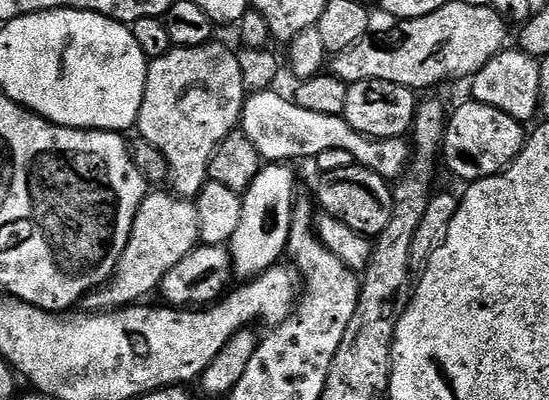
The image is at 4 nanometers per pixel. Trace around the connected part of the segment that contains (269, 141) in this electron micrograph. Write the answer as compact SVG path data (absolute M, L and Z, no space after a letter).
M263 90L260 94L249 93L244 99L244 110L240 113L240 126L246 137L250 140L250 144L254 144L254 148L258 148L260 157L265 163L288 164L293 161L291 158L308 158L308 160L314 160L319 154L326 152L330 148L342 148L342 152L350 152L350 156L355 165L364 166L367 170L373 170L375 174L382 176L383 178L396 180L407 171L410 161L410 146L404 138L368 138L365 134L360 134L357 130L352 130L350 124L342 116L321 116L318 112L306 112L306 108L298 108L291 97L283 98L282 95L276 93L277 92L273 92L272 90Z

